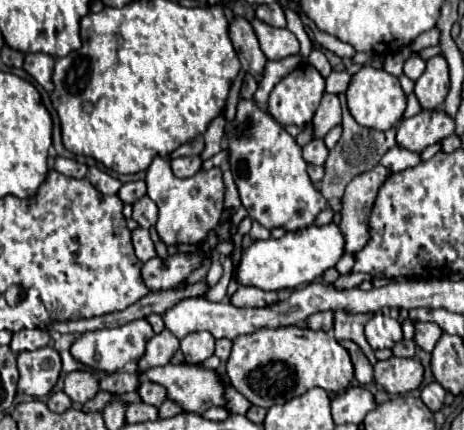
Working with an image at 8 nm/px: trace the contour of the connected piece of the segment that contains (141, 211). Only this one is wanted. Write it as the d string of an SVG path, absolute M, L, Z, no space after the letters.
M143 196L139 198L135 204L133 204L133 220L141 226L141 228L149 228L157 222L157 204L149 198L149 196Z

